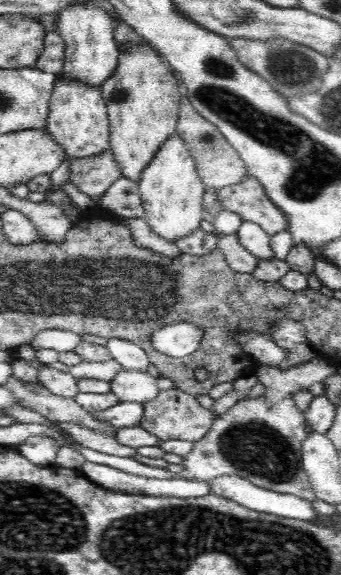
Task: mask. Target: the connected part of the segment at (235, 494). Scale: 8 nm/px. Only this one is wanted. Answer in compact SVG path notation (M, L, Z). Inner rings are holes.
M221 475L210 479L208 484L214 494L232 499L251 510L302 521L312 521L318 514L310 500L258 487L239 475Z

